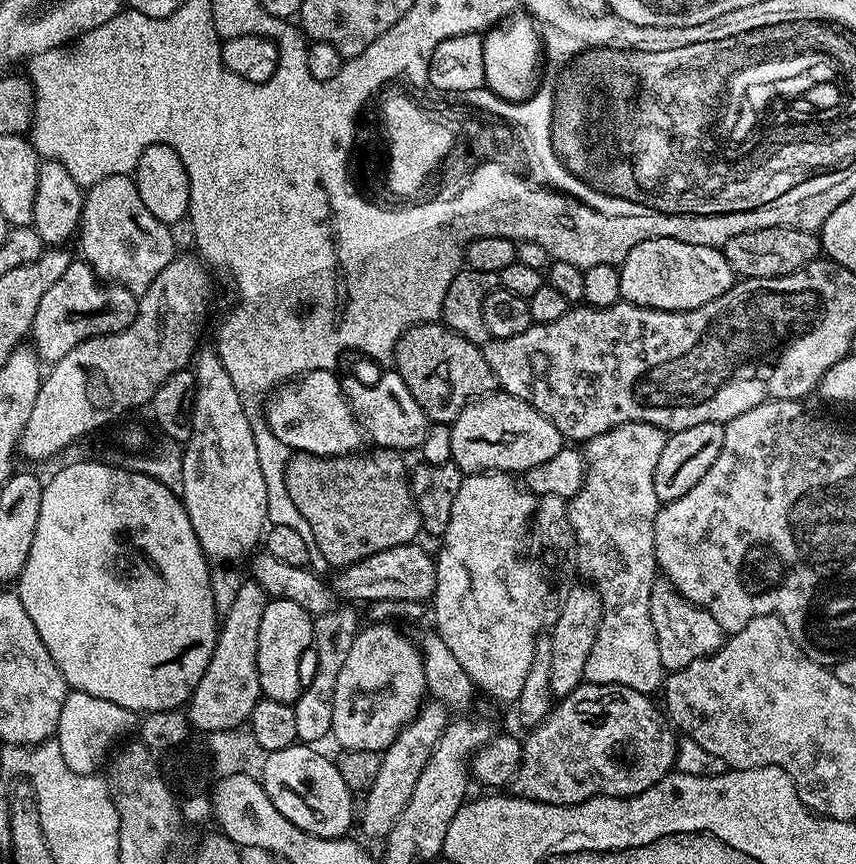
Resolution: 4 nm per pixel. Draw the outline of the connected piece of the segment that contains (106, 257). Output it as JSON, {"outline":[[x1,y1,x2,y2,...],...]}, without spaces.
{"outline":[[107,176,102,182,92,185,83,193,84,208,81,211,81,220,78,231,80,240,80,252,84,263,96,271,101,281,111,281,113,284,120,284,126,290,137,294,147,290,150,282,166,270,166,266,177,255,178,249,172,241,173,229,164,224,142,203,142,194,138,194,136,182,132,176]]}

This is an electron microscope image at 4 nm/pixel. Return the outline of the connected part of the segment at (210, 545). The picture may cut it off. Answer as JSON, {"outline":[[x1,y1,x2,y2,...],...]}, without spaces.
{"outline":[[201,347,194,357,194,371,196,374,196,397,192,399,192,433,190,438,182,448,182,474,184,481,182,482,182,490,179,495,184,502,184,509,190,518,190,526,194,526,194,534,198,534,198,542,204,551,204,557,208,559,209,565,215,566,212,568,212,593,214,594,214,602,217,609,223,610,234,603,234,597,237,596,238,590,244,585,245,577,240,576,240,572,236,568,227,568,224,564,240,564,249,559,253,555,256,543,261,543,262,537,266,532,268,524,268,507,266,506,266,480,262,478,262,466,258,462,258,448,254,446,254,430,252,429,252,420,250,416,244,413,245,397,241,396,240,392,234,386,230,374,226,374,226,366,222,366,222,358,217,354,215,347]]}

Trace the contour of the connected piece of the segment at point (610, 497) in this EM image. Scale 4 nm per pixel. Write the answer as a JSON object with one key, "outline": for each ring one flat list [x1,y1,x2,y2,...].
{"outline":[[626,422,598,434,583,445,585,470,582,490,567,501,570,526,576,539,576,564,585,581,595,588,604,609,594,638,594,650,586,658,584,679,590,684,617,684,630,686,630,690,655,693,663,685,666,673,662,657,658,655,658,642,654,622,650,622,650,586,658,578,656,551,654,550,654,522,662,507,658,494,654,494,654,470,658,470,658,457,668,436,662,429,646,422]]}

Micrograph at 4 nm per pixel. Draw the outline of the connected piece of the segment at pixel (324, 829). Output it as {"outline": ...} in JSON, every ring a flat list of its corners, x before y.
{"outline":[[297,742,286,746,286,750,267,753,263,757,264,769,258,772,258,779,266,794,270,794,270,802,274,802,278,814,290,818,290,822,294,822,300,830,306,830,306,834,339,840,349,835,348,827,354,824,354,794,346,782,342,782,335,759,327,760,320,750,311,744]]}

